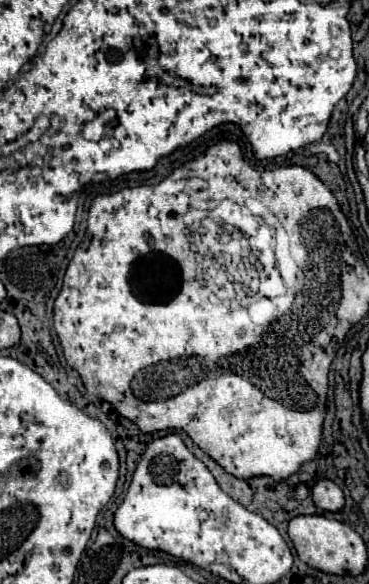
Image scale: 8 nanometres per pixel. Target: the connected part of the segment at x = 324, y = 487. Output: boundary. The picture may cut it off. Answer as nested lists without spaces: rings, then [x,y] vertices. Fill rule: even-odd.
[[[323,479],[323,481],[317,481],[315,487],[313,487],[313,501],[319,509],[323,511],[341,511],[345,507],[345,495],[343,491],[331,483],[329,479]]]

